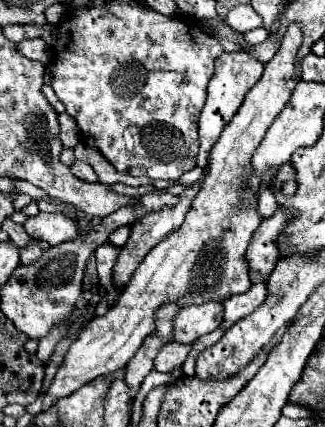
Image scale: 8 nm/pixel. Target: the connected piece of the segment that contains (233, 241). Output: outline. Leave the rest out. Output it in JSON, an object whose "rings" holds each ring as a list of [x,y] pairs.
{"rings":[[[290,25],[280,49],[264,65],[260,81],[248,91],[242,107],[212,147],[208,175],[182,227],[162,239],[144,257],[128,285],[122,289],[120,301],[110,307],[106,315],[94,317],[84,325],[44,393],[42,409],[50,409],[58,399],[74,393],[88,381],[122,369],[136,355],[146,335],[154,333],[154,313],[158,307],[176,303],[178,297],[180,305],[200,305],[210,299],[226,301],[228,297],[250,289],[252,283],[248,275],[246,249],[262,219],[256,213],[256,199],[246,209],[236,209],[240,203],[240,179],[250,173],[250,157],[254,149],[260,145],[270,121],[274,121],[274,117],[284,109],[296,87],[296,77],[300,77],[296,71],[296,51],[300,43],[300,27]]]}

